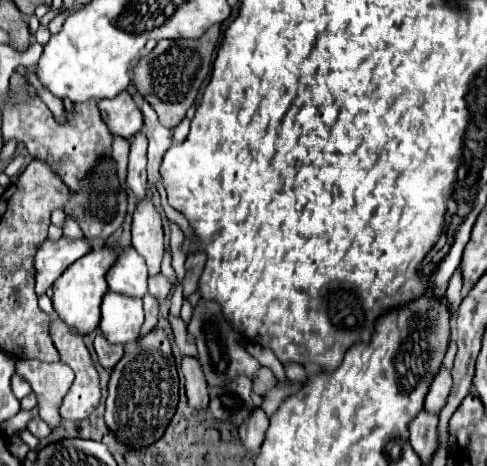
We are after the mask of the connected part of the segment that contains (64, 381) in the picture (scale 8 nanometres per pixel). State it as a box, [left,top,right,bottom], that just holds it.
[16,359,74,429]

